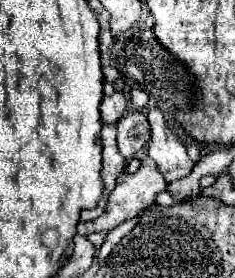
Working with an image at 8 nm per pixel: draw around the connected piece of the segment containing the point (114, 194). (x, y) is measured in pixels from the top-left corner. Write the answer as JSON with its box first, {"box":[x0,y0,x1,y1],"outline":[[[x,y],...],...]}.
{"box":[78,156,166,236],"outline":[[[144,156],[138,172],[134,172],[134,174],[124,172],[124,174],[120,174],[120,176],[116,178],[116,186],[114,186],[114,190],[112,190],[110,196],[108,196],[108,204],[106,204],[106,208],[104,208],[104,214],[100,214],[96,220],[80,222],[80,224],[78,224],[78,234],[88,236],[88,234],[92,234],[92,232],[110,232],[112,228],[116,228],[118,224],[126,222],[128,218],[134,218],[134,216],[138,216],[138,214],[142,214],[142,212],[154,202],[156,194],[160,194],[160,192],[164,192],[164,190],[166,190],[166,182],[164,182],[162,174],[158,172],[154,160],[150,160],[148,156]]]}

